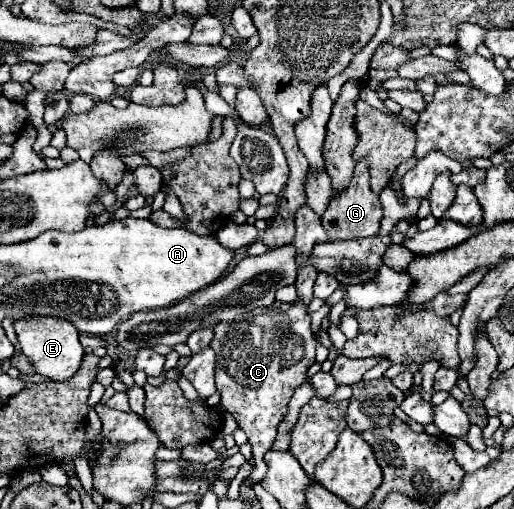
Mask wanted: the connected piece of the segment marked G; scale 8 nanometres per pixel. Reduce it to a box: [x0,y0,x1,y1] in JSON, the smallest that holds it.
[321,161,383,241]

